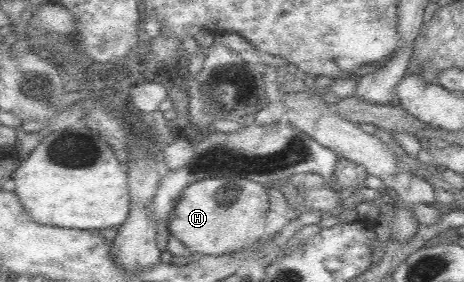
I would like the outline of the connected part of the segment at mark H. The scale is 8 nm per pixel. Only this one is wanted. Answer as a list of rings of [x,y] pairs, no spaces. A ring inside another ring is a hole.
[[[242,177],[200,179],[184,189],[167,219],[167,228],[192,255],[222,255],[262,239],[269,203],[266,187],[252,180]]]

